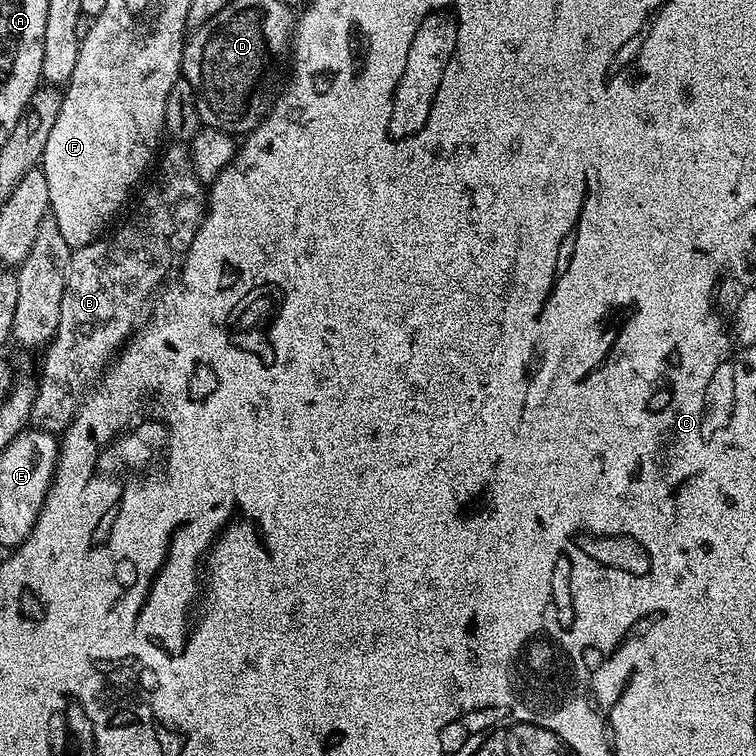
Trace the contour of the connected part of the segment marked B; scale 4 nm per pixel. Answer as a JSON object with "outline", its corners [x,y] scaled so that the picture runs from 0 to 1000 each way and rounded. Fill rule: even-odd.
{"outline":[[[228,190],[210,208],[209,222],[210,217],[212,229],[206,239],[192,251],[175,287],[149,312],[139,311],[97,332],[93,357],[87,362],[87,384],[82,384],[82,415],[77,415],[77,437],[57,462],[58,483],[50,491],[41,565],[54,571],[82,574],[89,569],[119,509],[148,480],[171,446],[187,433],[193,409],[209,382],[243,348],[243,337],[251,331],[257,310],[270,291],[272,249],[259,233],[253,200],[242,192]]]}

